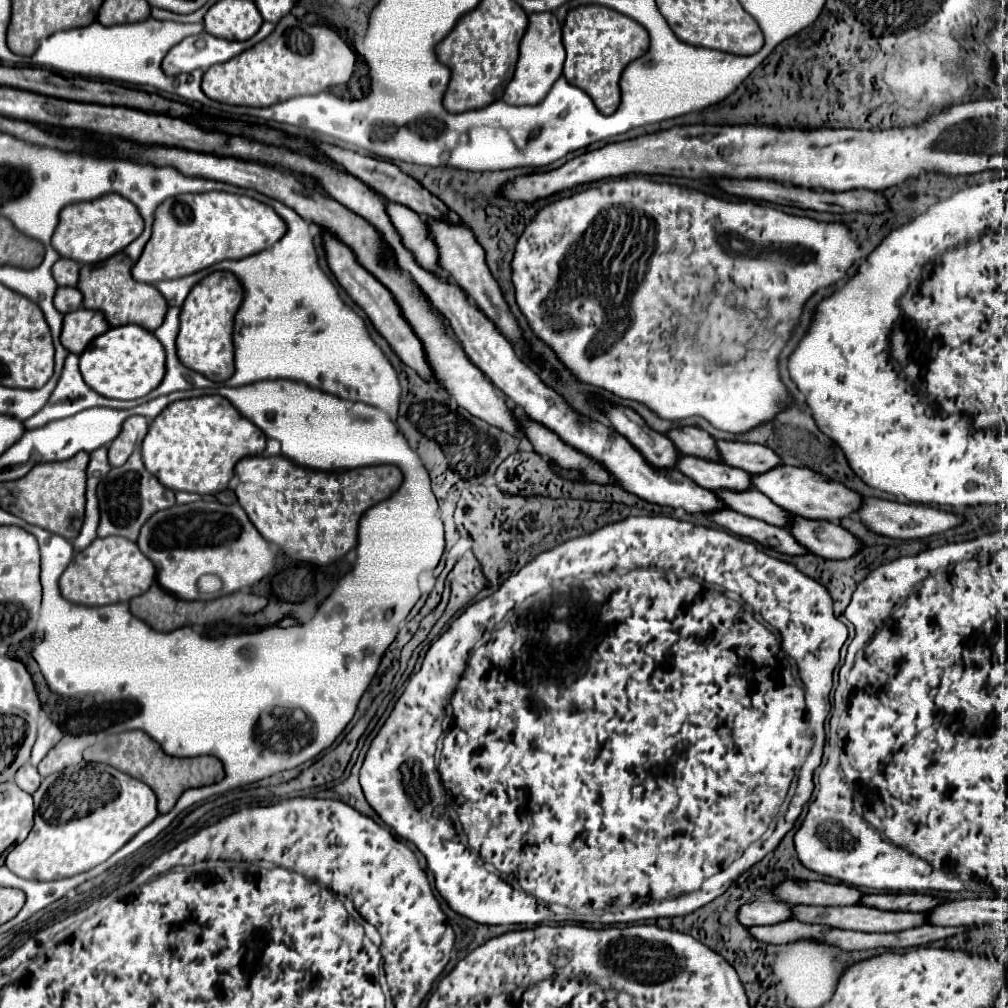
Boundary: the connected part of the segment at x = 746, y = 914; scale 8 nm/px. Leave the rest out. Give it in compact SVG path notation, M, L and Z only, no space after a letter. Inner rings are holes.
M754 900L738 910L738 922L746 928L758 924L778 924L790 918L790 906L778 900Z

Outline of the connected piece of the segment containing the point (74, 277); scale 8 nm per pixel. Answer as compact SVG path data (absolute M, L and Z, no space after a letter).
M60 258L54 266L52 266L52 274L58 286L76 286L78 282L78 272L80 272L80 264L68 258Z

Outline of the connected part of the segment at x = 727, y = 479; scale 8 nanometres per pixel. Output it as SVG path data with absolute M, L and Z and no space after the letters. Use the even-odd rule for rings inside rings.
M678 456L676 468L684 472L684 476L694 480L698 486L708 488L708 490L718 490L718 488L748 490L752 488L748 472L740 468L732 468L724 462L714 464L714 460L702 460L696 456Z

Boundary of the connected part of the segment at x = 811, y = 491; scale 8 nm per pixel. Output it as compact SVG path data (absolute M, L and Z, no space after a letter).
M780 464L776 470L764 472L762 476L754 476L754 488L762 494L766 494L774 504L780 508L786 508L790 514L812 518L812 520L832 520L838 522L844 516L850 516L860 504L860 496L852 490L848 490L844 484L824 478L822 474L810 470L810 468L796 468L796 466L784 466Z

